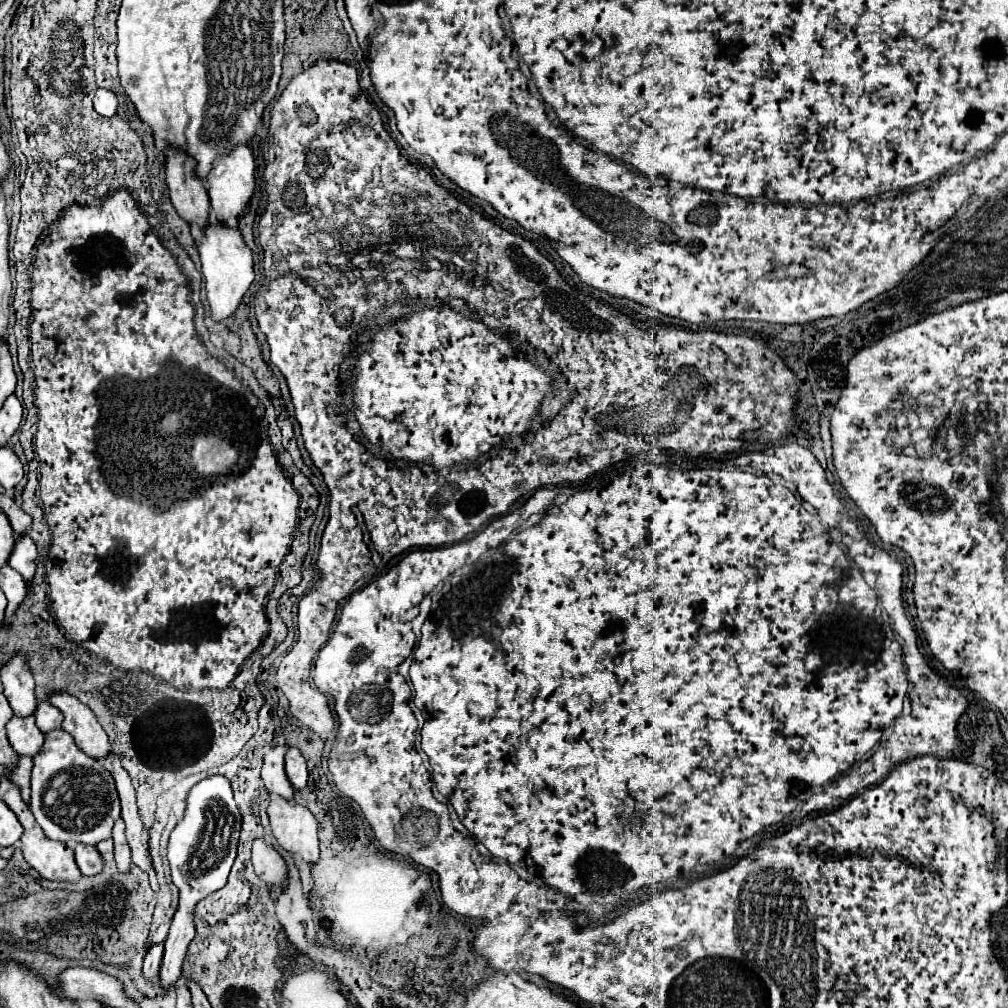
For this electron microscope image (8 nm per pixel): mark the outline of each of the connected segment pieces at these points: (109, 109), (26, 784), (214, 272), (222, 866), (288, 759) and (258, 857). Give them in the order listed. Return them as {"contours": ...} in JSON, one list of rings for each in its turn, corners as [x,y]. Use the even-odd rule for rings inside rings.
{"contours":[[[[97,88],[93,104],[101,116],[113,116],[117,112],[117,96],[107,88]]],[[[19,758],[19,764],[15,766],[15,770],[9,772],[11,780],[21,788],[21,796],[25,802],[29,802],[31,798],[31,768],[33,768],[31,758]]],[[[211,218],[207,230],[203,232],[203,240],[199,244],[199,254],[201,254],[201,262],[203,262],[201,272],[205,276],[205,288],[207,288],[207,300],[211,306],[211,318],[215,322],[223,322],[235,314],[245,292],[249,290],[251,282],[255,280],[251,250],[245,246],[237,228],[219,226],[219,222],[215,222]]],[[[209,776],[195,784],[187,794],[187,806],[181,822],[173,828],[167,846],[167,860],[171,866],[171,880],[179,888],[179,908],[173,916],[169,936],[161,944],[153,944],[143,962],[143,974],[149,980],[157,980],[159,966],[161,966],[161,984],[171,988],[177,978],[181,976],[181,962],[185,958],[185,950],[195,936],[193,926],[193,908],[199,900],[209,896],[215,890],[221,890],[227,882],[231,866],[237,856],[239,832],[241,832],[241,814],[237,802],[233,798],[231,782],[225,776]],[[209,818],[209,828],[207,828]],[[165,946],[165,956],[163,956]],[[163,958],[163,962],[161,962]]],[[[297,748],[287,750],[287,754],[285,754],[285,772],[287,772],[287,778],[289,778],[289,782],[293,784],[295,790],[305,788],[309,774],[307,774],[305,758],[301,756],[301,752]]],[[[255,840],[253,842],[253,856],[251,856],[255,874],[267,882],[267,886],[283,886],[285,880],[289,878],[287,874],[287,864],[277,854],[277,850],[267,844],[265,840]]]]}

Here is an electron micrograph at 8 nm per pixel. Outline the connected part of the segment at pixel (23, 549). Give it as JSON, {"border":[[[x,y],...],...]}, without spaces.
{"border":[[[29,534],[17,536],[9,556],[9,566],[15,568],[25,580],[31,580],[35,574],[35,558],[37,558],[37,548],[31,536]]]}

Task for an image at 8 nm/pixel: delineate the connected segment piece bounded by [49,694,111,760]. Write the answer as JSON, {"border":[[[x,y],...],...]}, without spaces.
{"border":[[[53,694],[49,702],[63,712],[63,730],[73,736],[79,750],[97,760],[105,758],[111,752],[109,736],[97,722],[91,708],[69,694]]]}

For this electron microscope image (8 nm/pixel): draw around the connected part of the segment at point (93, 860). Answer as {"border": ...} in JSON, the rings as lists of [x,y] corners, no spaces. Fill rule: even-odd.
{"border":[[[77,844],[75,846],[75,862],[77,862],[81,874],[85,874],[85,876],[99,874],[101,868],[103,868],[103,860],[101,860],[97,848],[87,846],[87,844]]]}

